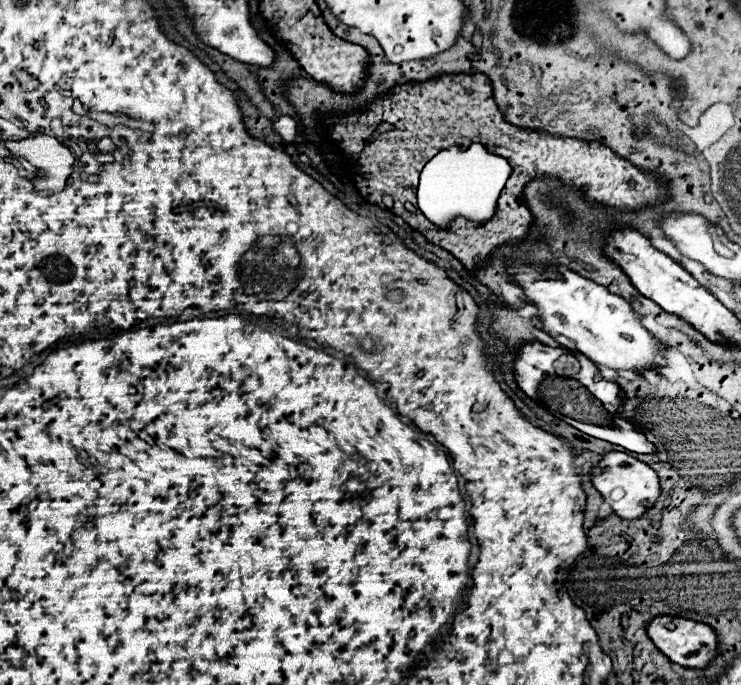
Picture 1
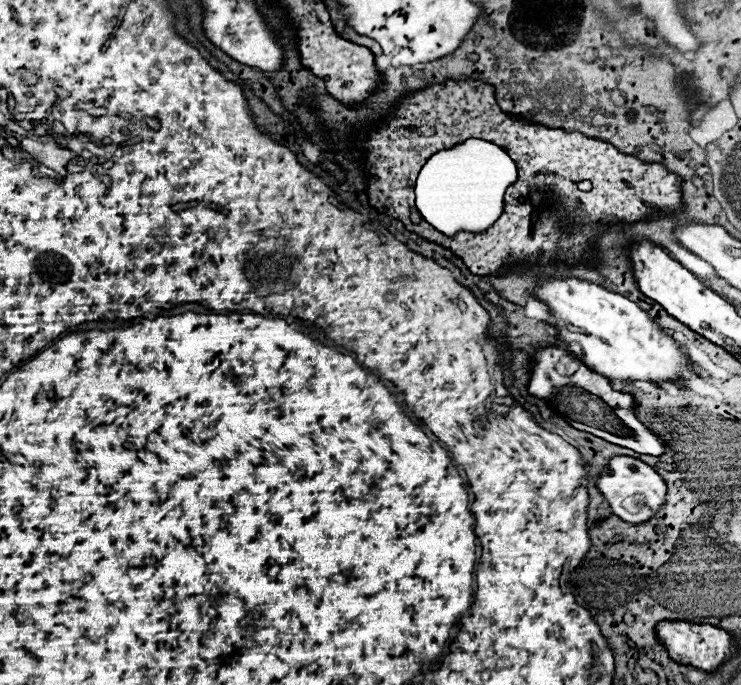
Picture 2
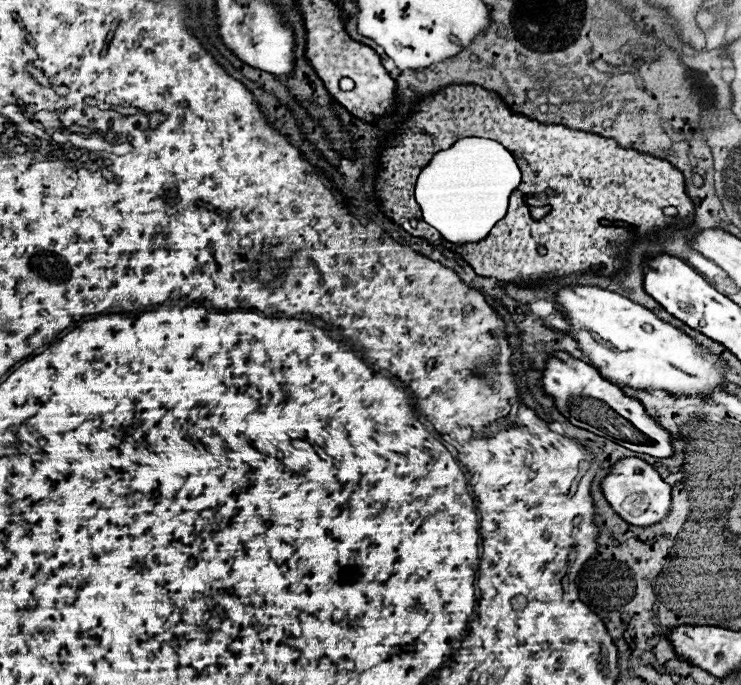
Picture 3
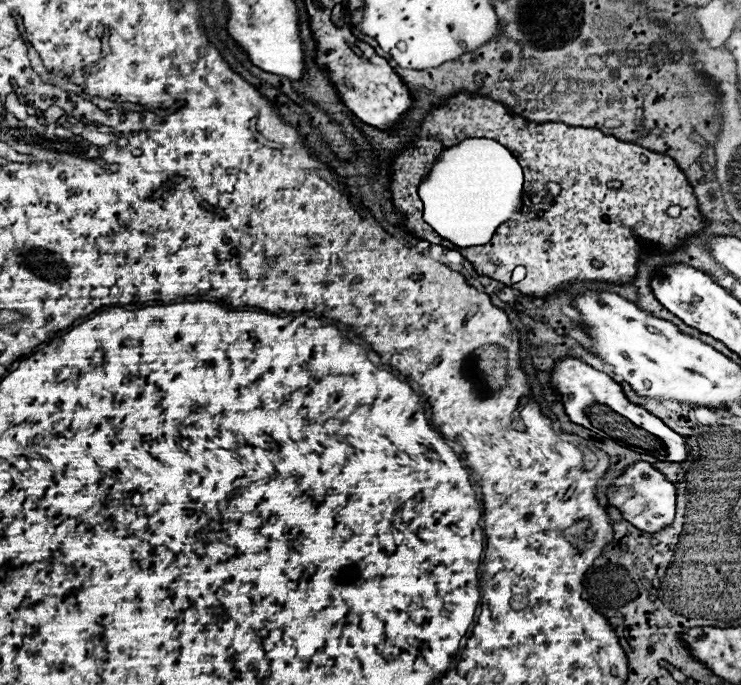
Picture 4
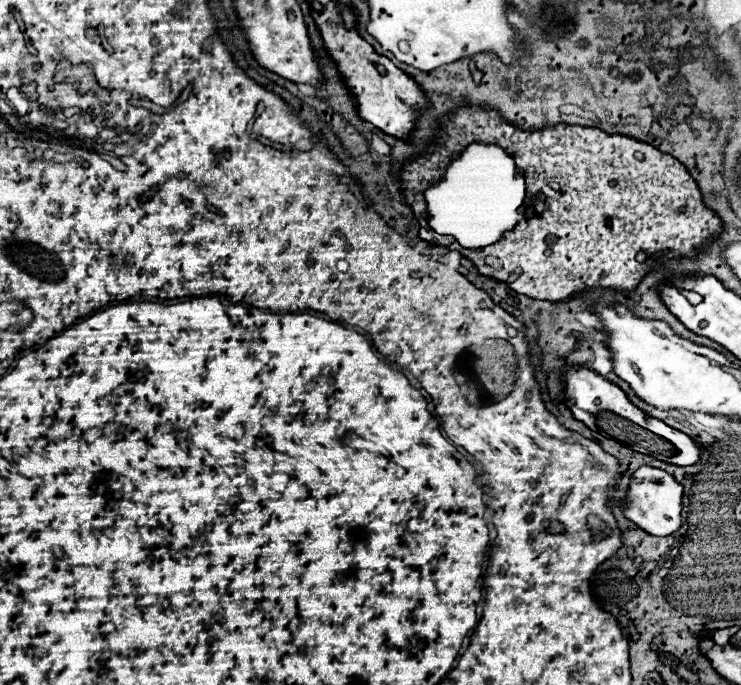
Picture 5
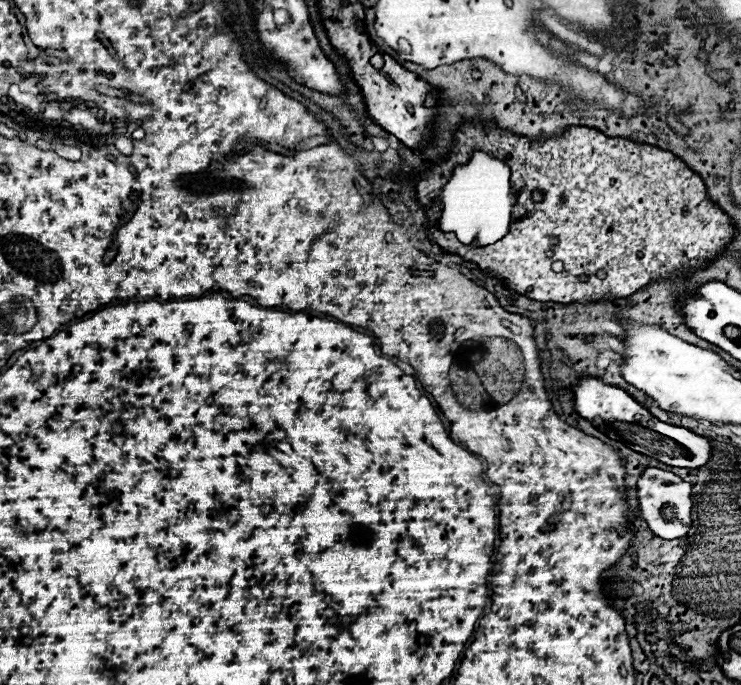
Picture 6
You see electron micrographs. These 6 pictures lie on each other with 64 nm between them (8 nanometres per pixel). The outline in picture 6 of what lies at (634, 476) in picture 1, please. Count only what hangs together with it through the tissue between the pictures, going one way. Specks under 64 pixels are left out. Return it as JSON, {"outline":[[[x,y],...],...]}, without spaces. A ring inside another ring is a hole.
{"outline":[[[646,468],[638,480],[638,500],[640,500],[640,516],[648,522],[650,530],[664,538],[664,540],[674,540],[674,538],[684,538],[690,530],[692,524],[692,508],[694,508],[694,498],[692,498],[692,484],[684,482],[680,476],[658,470],[658,468]],[[670,508],[674,512],[672,520],[666,520],[662,510]]]}

